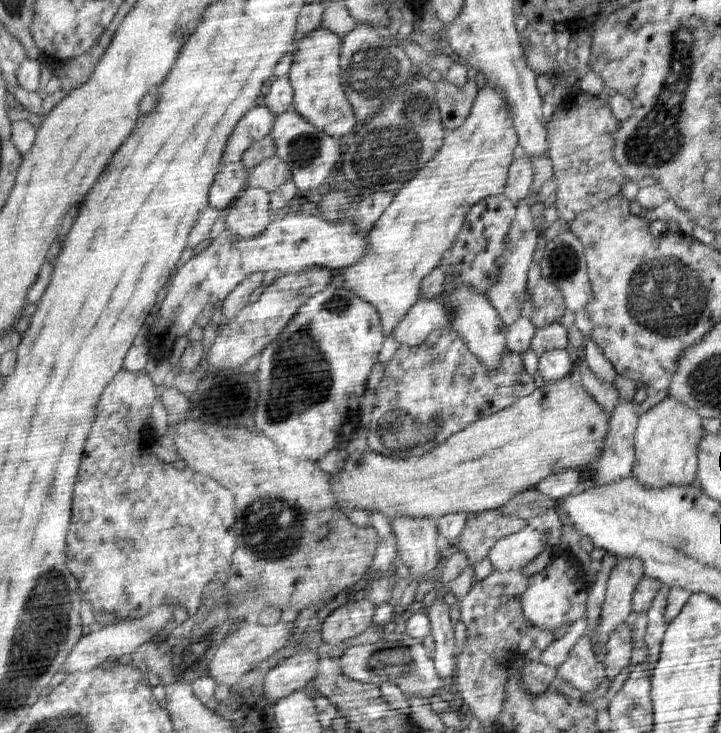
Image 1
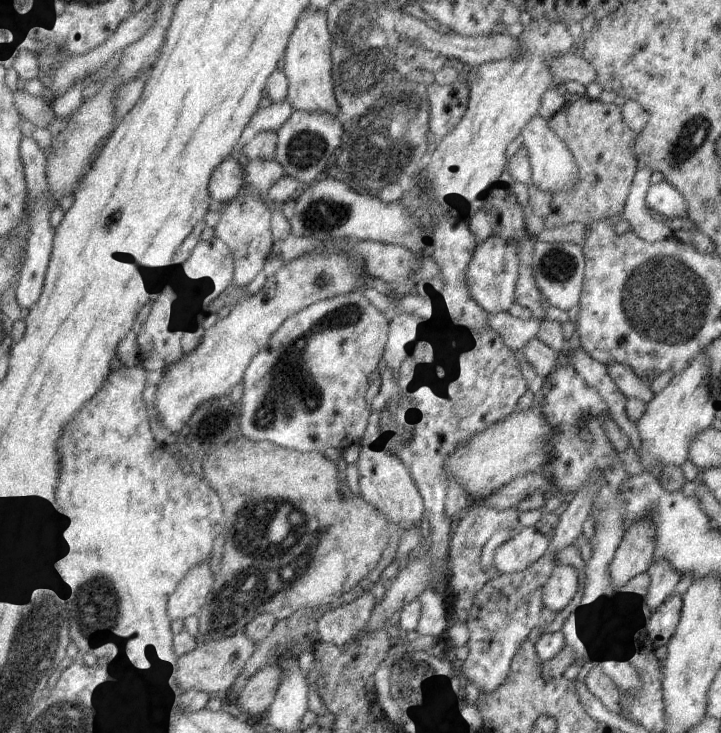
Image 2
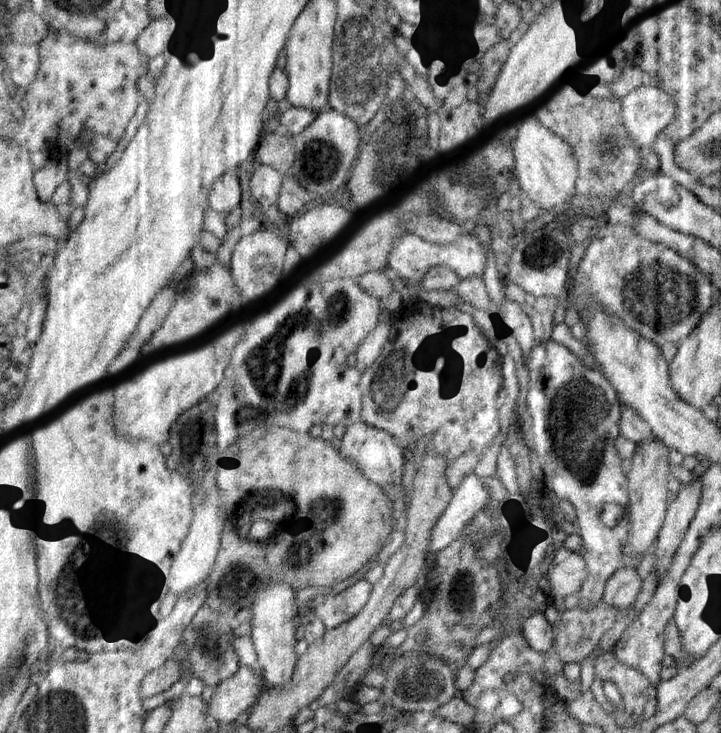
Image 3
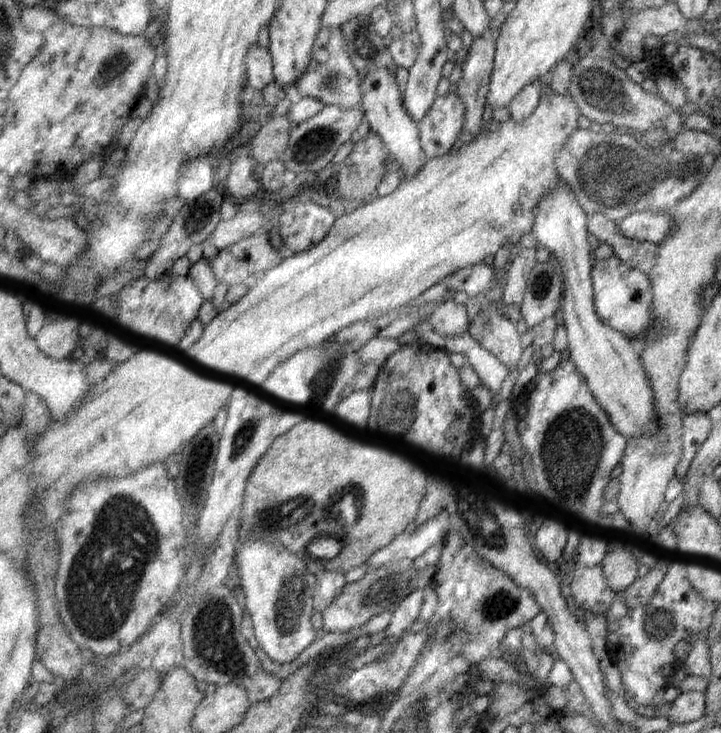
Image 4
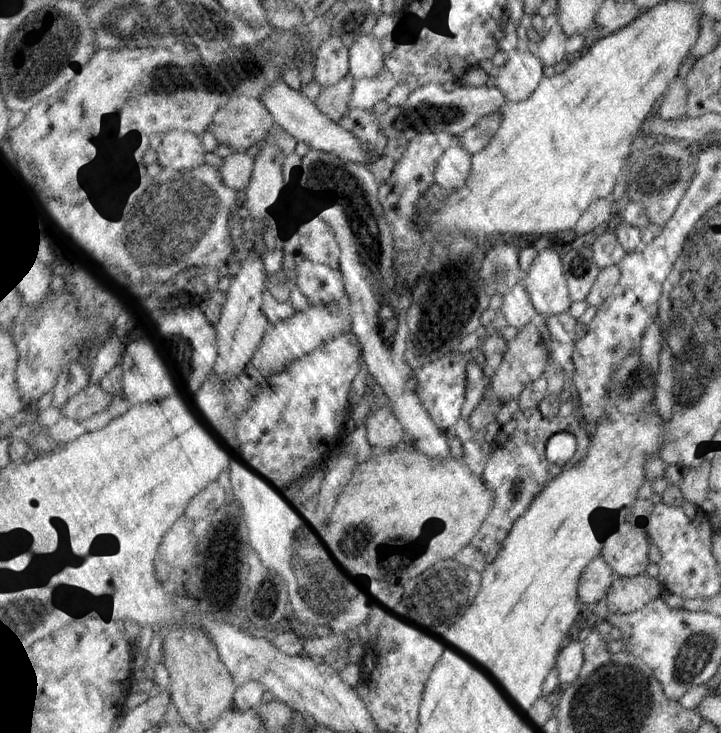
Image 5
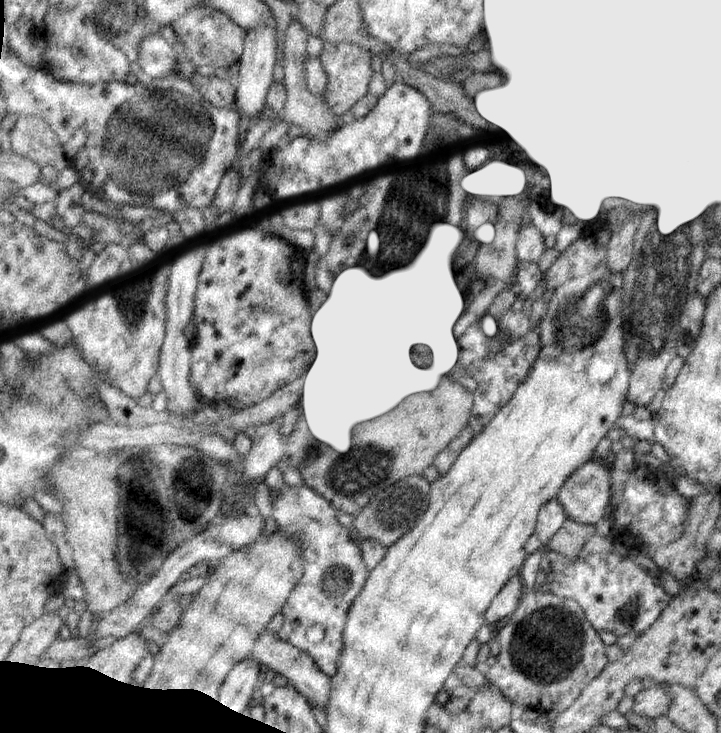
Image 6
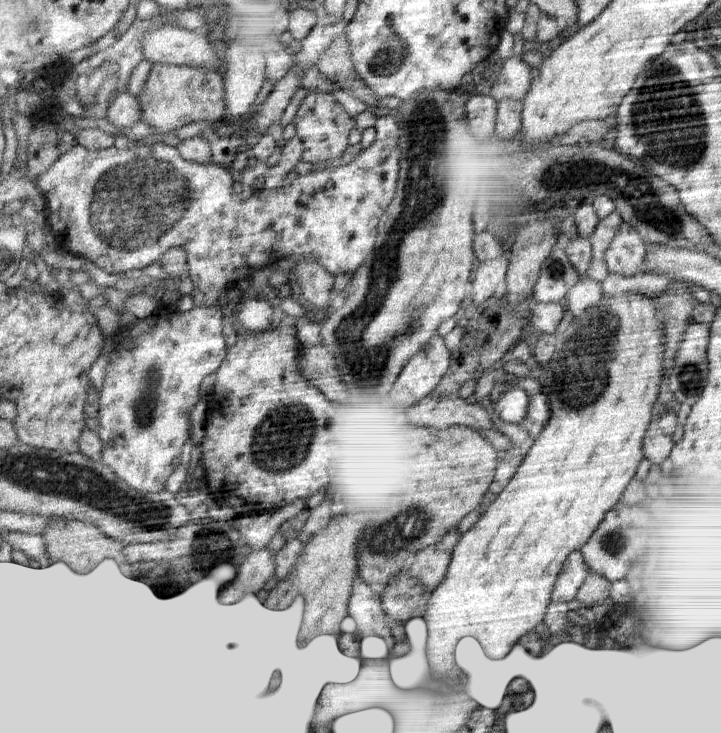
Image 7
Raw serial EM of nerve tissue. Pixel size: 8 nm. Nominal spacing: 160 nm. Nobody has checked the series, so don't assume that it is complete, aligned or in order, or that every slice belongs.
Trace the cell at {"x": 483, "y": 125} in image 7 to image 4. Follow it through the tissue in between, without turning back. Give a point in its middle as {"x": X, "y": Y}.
{"x": 441, "y": 131}

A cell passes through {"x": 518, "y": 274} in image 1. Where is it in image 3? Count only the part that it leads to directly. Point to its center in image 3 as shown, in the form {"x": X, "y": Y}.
{"x": 412, "y": 256}

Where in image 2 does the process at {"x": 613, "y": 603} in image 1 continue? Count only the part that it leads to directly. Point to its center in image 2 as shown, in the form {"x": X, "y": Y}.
{"x": 633, "y": 559}

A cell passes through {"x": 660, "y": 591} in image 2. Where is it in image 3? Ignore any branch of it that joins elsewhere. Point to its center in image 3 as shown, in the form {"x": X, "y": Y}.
{"x": 683, "y": 510}

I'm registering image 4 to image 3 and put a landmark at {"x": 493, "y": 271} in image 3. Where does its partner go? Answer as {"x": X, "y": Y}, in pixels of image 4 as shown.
{"x": 497, "y": 304}

